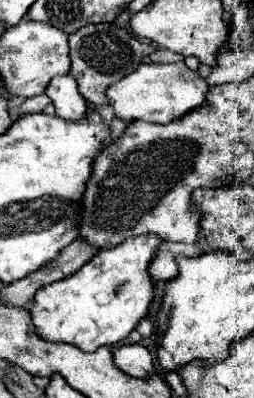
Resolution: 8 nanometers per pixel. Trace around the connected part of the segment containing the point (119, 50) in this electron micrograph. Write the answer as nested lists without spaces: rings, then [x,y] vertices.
[[[90,23],[72,33],[68,41],[70,41],[70,59],[72,59],[70,73],[74,75],[82,97],[96,107],[108,105],[106,89],[110,87],[110,83],[116,83],[128,73],[132,73],[140,65],[142,57],[156,51],[152,43],[140,43],[128,29],[118,27],[116,23]]]

